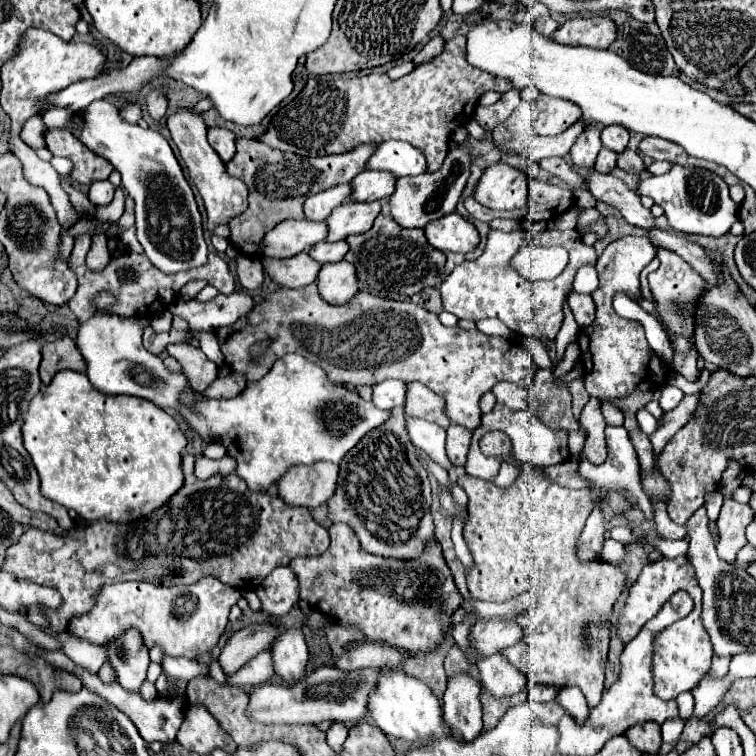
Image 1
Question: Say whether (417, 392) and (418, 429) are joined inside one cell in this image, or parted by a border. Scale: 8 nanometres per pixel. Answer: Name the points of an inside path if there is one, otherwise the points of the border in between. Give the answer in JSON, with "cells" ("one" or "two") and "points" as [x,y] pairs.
{"cells":"two","points":[[406,417],[427,420],[428,422],[433,422],[434,424],[437,424],[438,426],[445,428],[446,430]]}

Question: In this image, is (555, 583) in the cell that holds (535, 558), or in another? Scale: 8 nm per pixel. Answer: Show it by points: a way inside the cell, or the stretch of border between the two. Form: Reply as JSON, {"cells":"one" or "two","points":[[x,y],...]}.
{"cells":"one","points":[[548,571]]}

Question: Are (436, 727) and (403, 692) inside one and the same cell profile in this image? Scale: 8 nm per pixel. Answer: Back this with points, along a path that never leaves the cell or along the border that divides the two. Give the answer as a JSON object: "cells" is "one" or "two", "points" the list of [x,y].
{"cells":"one","points":[[421,722]]}

